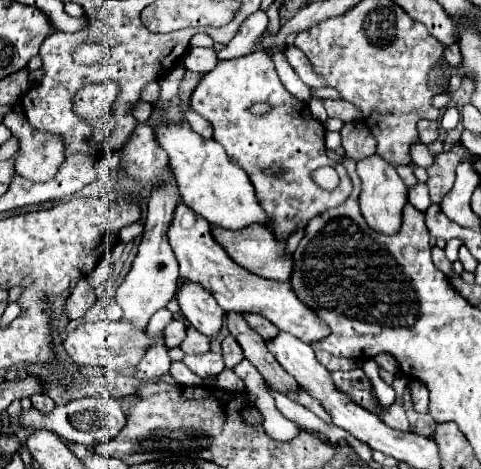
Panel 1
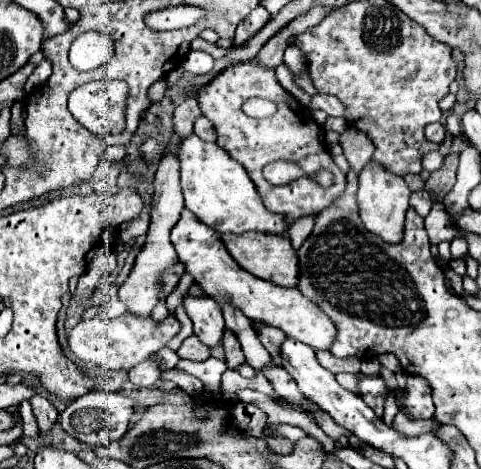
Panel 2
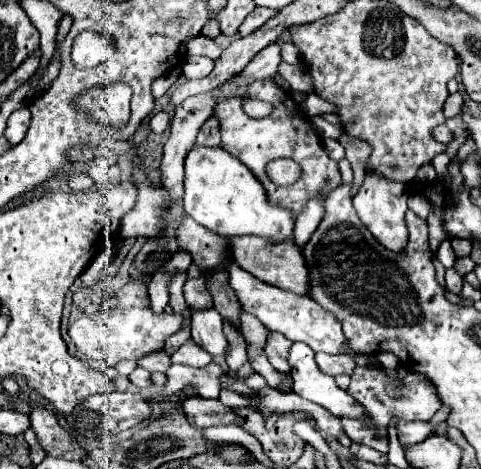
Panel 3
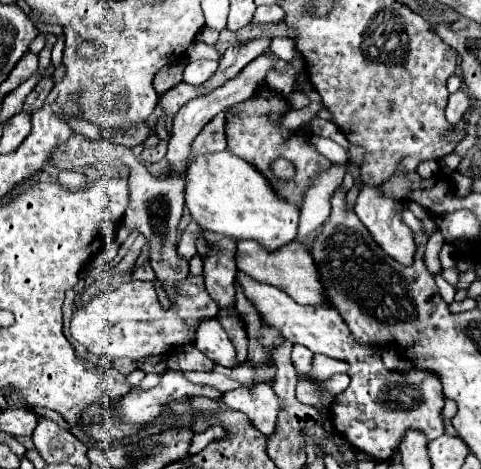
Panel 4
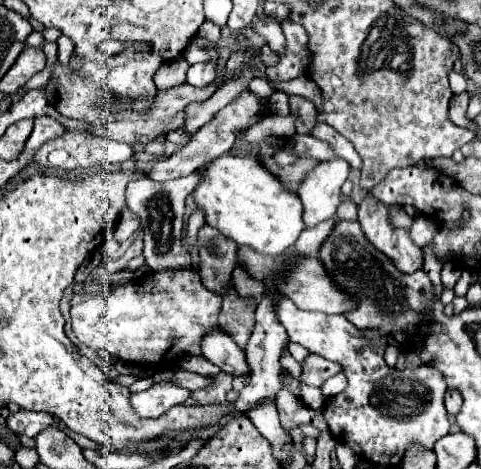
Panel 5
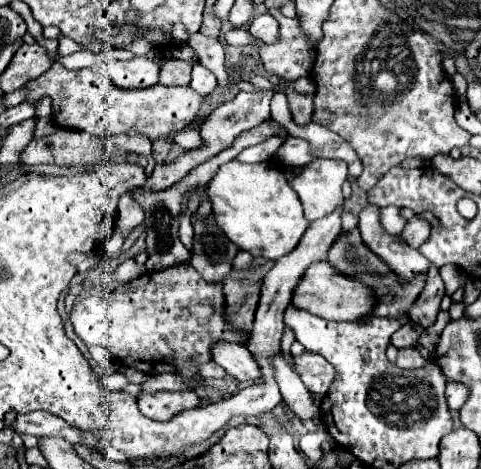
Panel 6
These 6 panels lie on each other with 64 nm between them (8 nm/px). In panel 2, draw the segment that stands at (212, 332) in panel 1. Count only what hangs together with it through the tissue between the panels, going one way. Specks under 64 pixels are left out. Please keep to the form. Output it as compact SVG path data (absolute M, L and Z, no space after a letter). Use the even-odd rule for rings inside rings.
M184 296L184 306L194 322L194 334L208 348L216 348L222 342L224 318L220 306L210 296Z

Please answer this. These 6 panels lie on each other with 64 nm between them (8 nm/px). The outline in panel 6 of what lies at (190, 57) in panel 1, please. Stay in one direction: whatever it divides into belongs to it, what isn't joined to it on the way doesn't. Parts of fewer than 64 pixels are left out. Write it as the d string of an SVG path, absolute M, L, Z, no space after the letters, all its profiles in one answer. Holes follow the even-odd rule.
M196 64L192 70L192 90L200 96L210 96L216 90L216 78L210 70L206 70L202 64Z

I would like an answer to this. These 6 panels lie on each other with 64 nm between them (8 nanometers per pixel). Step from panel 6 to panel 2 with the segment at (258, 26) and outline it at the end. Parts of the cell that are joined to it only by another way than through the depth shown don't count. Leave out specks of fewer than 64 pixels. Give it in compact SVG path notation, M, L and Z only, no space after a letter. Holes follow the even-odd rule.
M290 44L284 52L284 64L296 74L296 72L304 72L306 70L306 64L304 64L304 54L294 46Z

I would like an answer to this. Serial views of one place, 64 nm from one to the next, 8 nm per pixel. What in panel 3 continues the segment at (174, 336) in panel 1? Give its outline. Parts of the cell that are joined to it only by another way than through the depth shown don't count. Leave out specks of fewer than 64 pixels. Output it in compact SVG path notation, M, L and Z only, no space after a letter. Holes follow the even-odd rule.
M140 280L128 282L114 294L114 298L118 300L118 306L114 310L108 304L102 304L100 310L96 310L94 314L90 316L82 314L68 328L70 338L86 358L104 362L106 366L116 366L120 360L138 362L142 356L162 350L166 338L184 328L184 316L176 312L154 314L146 296L148 288L144 282Z

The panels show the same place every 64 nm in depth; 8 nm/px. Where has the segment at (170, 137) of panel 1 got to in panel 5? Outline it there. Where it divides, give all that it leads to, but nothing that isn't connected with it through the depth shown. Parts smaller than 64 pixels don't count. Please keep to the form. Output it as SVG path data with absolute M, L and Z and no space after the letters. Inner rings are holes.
M220 156L204 166L202 182L194 190L196 206L206 212L206 224L218 228L238 246L250 246L266 256L284 254L304 230L300 198L268 172L258 160Z

